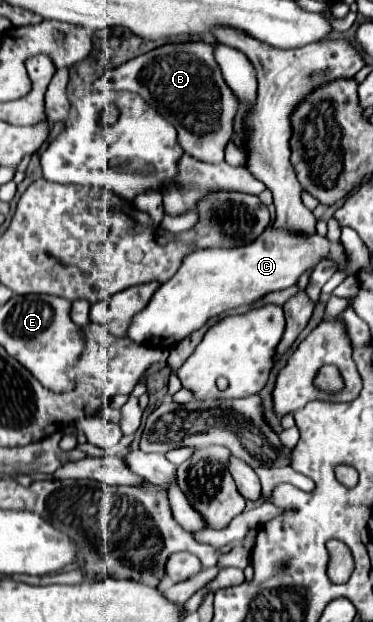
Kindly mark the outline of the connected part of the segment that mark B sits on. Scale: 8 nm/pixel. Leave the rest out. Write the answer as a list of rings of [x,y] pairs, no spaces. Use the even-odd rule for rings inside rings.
[[[202,40],[164,44],[118,68],[106,70],[104,78],[108,78],[112,90],[138,94],[146,104],[158,110],[176,128],[178,144],[186,154],[208,164],[220,164],[224,160],[224,144],[232,134],[238,100],[234,98],[234,92],[228,90],[226,82],[222,82],[210,44]]]

